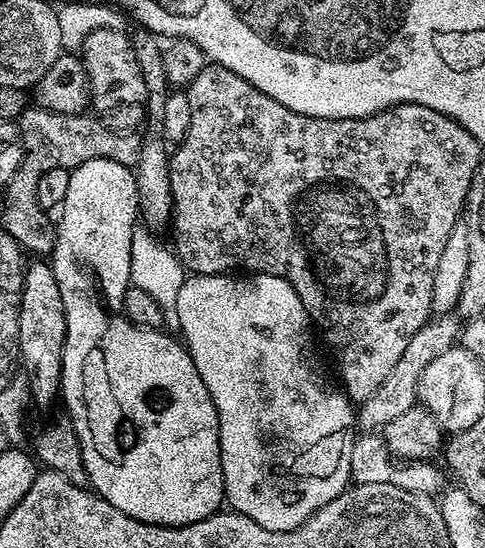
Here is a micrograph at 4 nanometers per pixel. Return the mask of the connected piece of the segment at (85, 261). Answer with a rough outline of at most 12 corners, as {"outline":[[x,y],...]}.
{"outline":[[133,169],[70,171],[49,259],[89,485],[144,524],[223,509],[190,351],[124,313]]}

